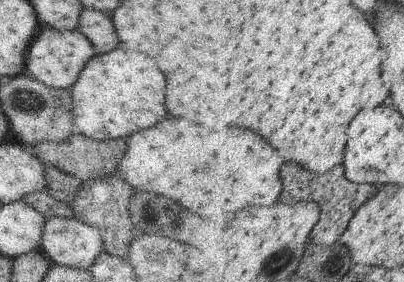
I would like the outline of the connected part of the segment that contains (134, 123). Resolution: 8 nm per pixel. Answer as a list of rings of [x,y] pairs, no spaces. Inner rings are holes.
[[[99,57],[91,58],[80,73],[79,79],[72,87],[74,125],[76,132],[84,134],[92,140],[112,140],[128,138],[135,132],[159,123],[165,115],[165,97],[147,93],[147,91],[131,91],[131,85],[125,83],[109,83],[105,69],[99,67]]]

